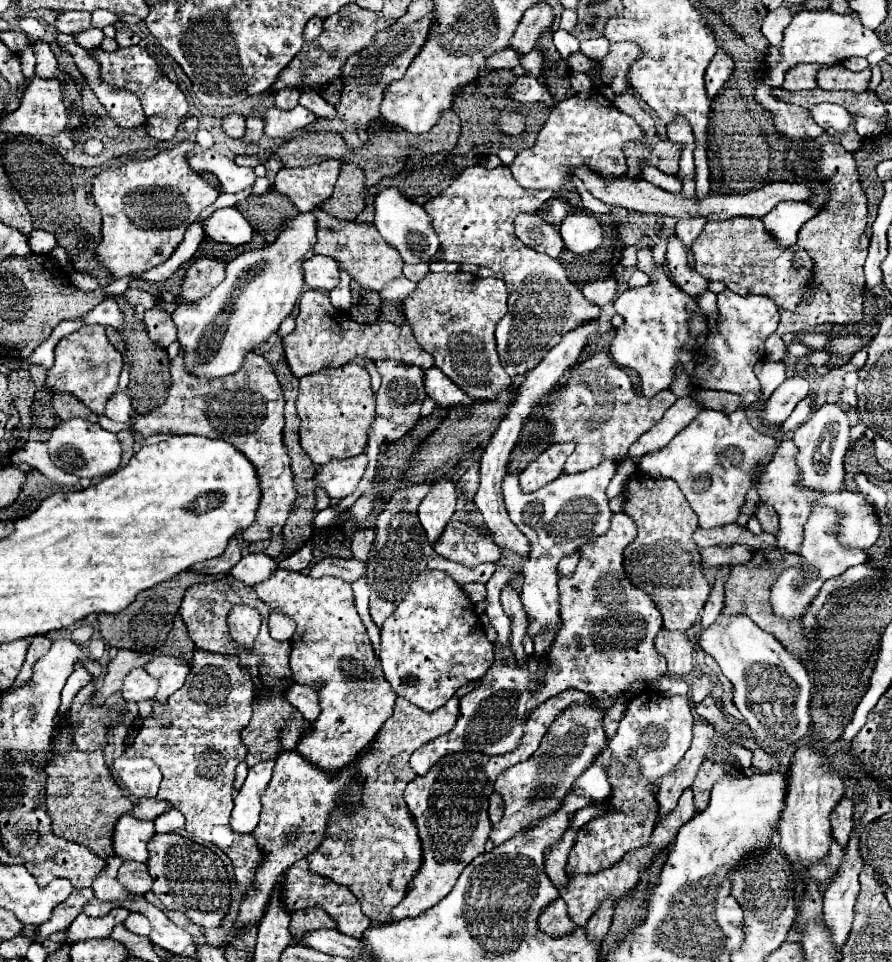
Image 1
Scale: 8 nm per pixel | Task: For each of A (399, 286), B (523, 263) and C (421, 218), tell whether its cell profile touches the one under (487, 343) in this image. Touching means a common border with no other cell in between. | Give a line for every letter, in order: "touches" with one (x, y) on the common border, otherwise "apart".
A: touches (410, 293)
B: touches (495, 328)
C: touches (444, 272)

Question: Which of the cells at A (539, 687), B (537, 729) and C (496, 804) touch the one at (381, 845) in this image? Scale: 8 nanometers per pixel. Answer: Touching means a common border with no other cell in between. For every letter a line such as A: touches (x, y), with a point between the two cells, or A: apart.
A: touches (433, 739)
B: touches (419, 868)
C: apart

